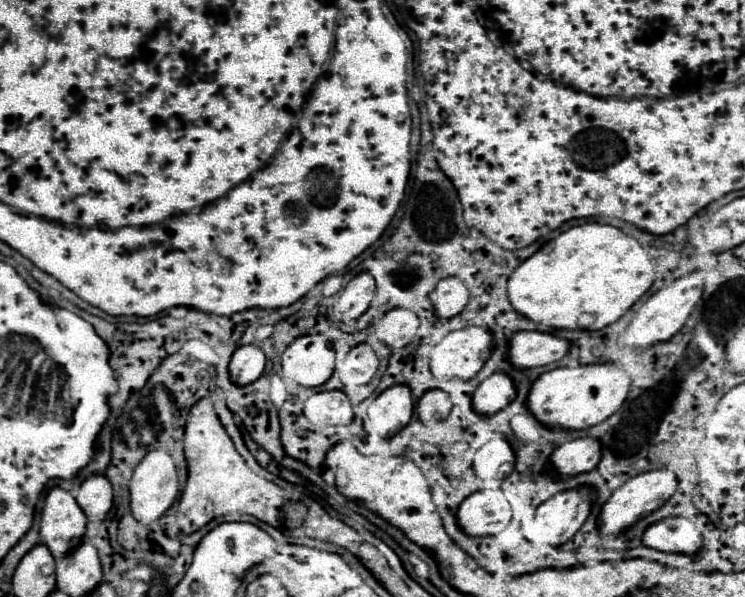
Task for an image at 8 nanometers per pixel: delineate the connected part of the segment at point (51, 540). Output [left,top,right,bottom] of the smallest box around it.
[39,487,87,557]

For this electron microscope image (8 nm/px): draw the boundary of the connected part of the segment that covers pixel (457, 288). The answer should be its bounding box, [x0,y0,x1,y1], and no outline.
[435,277,469,317]

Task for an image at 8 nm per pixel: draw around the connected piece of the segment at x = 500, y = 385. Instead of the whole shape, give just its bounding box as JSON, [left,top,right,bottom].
[473,373,517,415]

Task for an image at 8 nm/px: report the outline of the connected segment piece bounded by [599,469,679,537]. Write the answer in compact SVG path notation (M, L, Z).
M653 469L647 473L639 473L631 479L627 479L611 497L609 501L603 505L601 515L599 515L599 523L601 523L601 531L609 537L617 535L619 531L623 531L627 525L633 525L639 517L659 509L677 489L677 477L675 473L671 473L669 469Z

